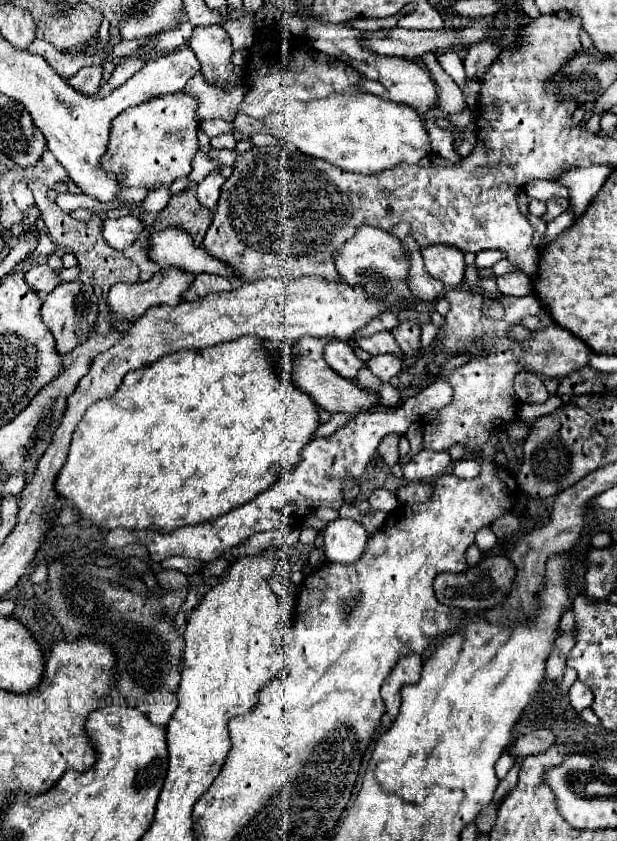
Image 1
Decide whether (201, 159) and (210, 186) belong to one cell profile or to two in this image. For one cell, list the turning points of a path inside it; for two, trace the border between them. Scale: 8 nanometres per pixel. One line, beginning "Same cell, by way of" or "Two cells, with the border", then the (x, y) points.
Two cells, with the border (195, 189), (195, 187), (198, 187), (198, 184), (202, 180), (204, 180), (204, 178), (208, 176), (208, 174), (210, 174), (210, 172), (216, 171)

